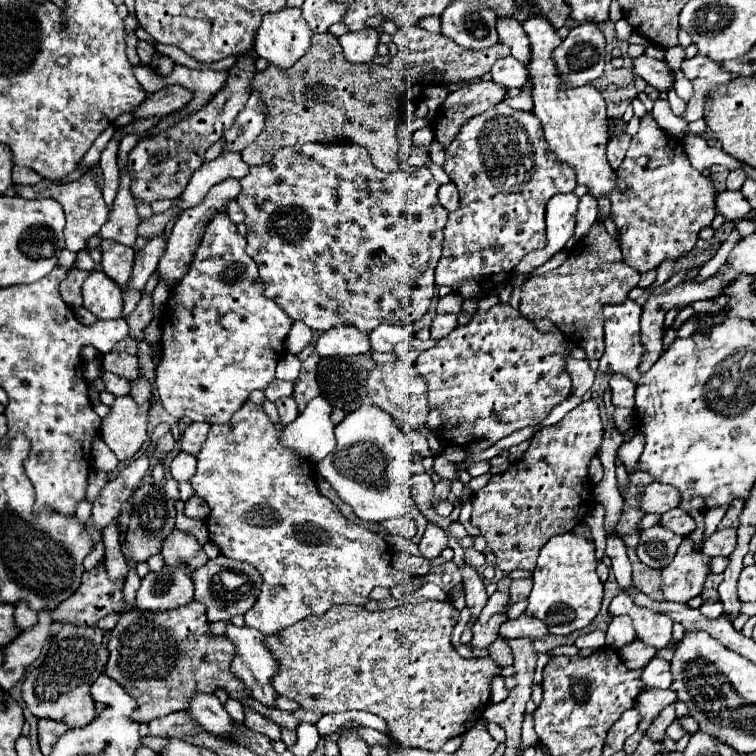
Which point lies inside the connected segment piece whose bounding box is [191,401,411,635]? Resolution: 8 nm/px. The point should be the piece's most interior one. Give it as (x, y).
(266, 509)

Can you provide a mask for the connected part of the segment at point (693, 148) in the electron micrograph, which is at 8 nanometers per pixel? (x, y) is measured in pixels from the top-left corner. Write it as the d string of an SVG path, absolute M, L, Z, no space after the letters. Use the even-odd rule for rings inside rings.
M687 133L685 139L683 139L683 147L685 147L685 153L689 155L691 165L695 169L699 169L699 171L709 169L713 165L721 165L721 167L727 167L727 169L741 167L741 163L737 163L731 155L727 155L723 149L709 147L707 141L703 137L699 137L699 135Z

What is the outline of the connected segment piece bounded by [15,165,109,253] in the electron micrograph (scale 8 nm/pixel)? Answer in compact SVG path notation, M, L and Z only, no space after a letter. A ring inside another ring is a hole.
M99 165L91 167L89 173L81 175L81 179L71 181L67 185L57 185L57 183L47 181L47 179L43 179L41 183L37 183L33 187L31 185L15 185L15 191L17 191L19 197L25 197L25 199L43 199L45 197L45 199L55 199L57 203L61 203L61 207L65 211L65 217L67 217L67 225L65 225L65 243L67 245L65 247L69 251L75 251L75 253L83 251L87 247L87 241L93 235L99 233L101 225L109 217L109 209L103 201L103 195L101 195L101 191L97 189L97 185L93 181L93 171L97 171L97 169L99 169Z

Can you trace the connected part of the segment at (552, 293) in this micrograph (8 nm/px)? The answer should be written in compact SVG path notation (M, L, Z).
M595 223L589 235L583 239L581 249L573 253L555 273L529 277L521 289L519 311L525 319L549 319L565 337L585 349L585 359L601 359L605 351L603 343L603 305L623 303L629 291L639 283L639 271L621 261L619 243L605 231L603 223Z

